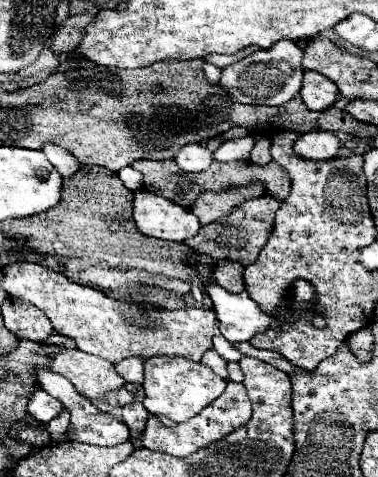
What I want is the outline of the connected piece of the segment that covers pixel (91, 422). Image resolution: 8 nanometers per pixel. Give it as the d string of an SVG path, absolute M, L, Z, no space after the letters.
M39 370L37 374L39 384L55 398L59 398L63 402L63 406L67 406L69 414L71 414L71 426L75 426L75 434L71 434L71 428L67 430L67 440L77 440L77 442L85 442L85 444L95 444L95 446L115 446L121 442L129 440L127 428L125 424L121 424L119 420L115 420L113 414L109 412L101 412L97 406L93 406L85 396L81 396L75 386L63 378L61 374L55 374L51 370Z

